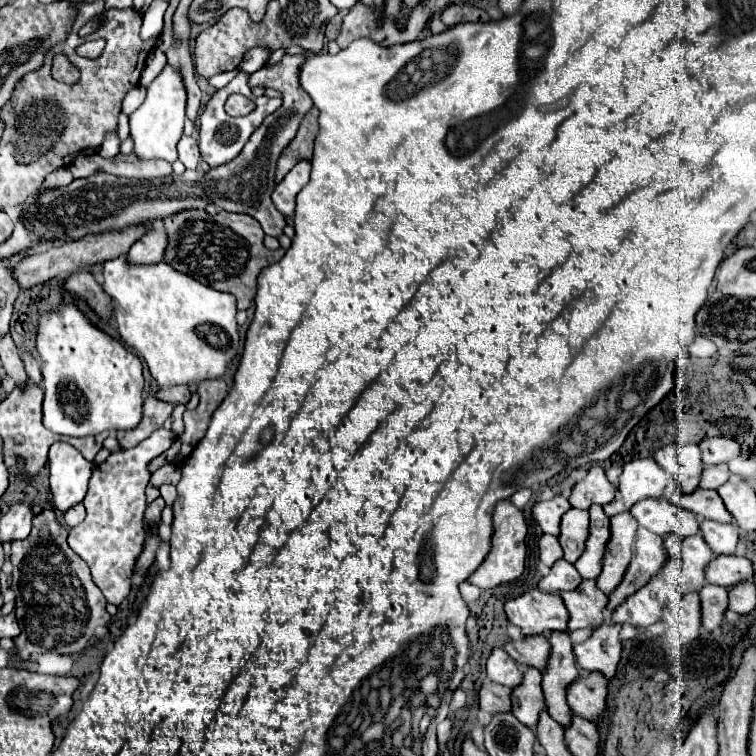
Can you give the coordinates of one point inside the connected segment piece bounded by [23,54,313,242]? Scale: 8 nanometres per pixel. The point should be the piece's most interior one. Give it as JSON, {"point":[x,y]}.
{"point":[102,202]}

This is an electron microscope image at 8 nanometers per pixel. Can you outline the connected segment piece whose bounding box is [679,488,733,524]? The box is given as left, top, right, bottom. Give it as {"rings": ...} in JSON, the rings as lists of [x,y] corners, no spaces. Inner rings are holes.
{"rings":[[[697,488],[689,496],[683,494],[679,498],[679,506],[701,518],[707,518],[707,520],[715,520],[715,522],[723,522],[723,524],[733,522],[733,516],[729,516],[727,508],[721,504],[721,496],[715,490]]]}

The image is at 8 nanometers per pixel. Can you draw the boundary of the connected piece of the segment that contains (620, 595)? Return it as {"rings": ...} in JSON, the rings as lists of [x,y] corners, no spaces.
{"rings":[[[645,528],[639,530],[637,542],[635,542],[635,556],[619,588],[613,594],[609,594],[607,610],[613,612],[619,604],[625,602],[625,598],[637,592],[637,588],[643,588],[653,576],[661,574],[661,568],[665,566],[665,562],[667,562],[667,554],[665,554],[661,536],[655,536]]]}

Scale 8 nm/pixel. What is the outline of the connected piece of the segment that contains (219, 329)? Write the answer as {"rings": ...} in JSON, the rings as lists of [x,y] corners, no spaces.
{"rings":[[[119,256],[111,262],[103,264],[103,288],[111,296],[113,316],[117,322],[119,336],[129,348],[133,348],[139,356],[143,356],[149,374],[161,388],[177,386],[177,384],[199,384],[203,380],[219,378],[233,356],[239,352],[239,332],[235,324],[235,298],[225,292],[217,292],[201,282],[177,272],[173,266],[159,262],[149,266],[129,264],[125,256]]]}

